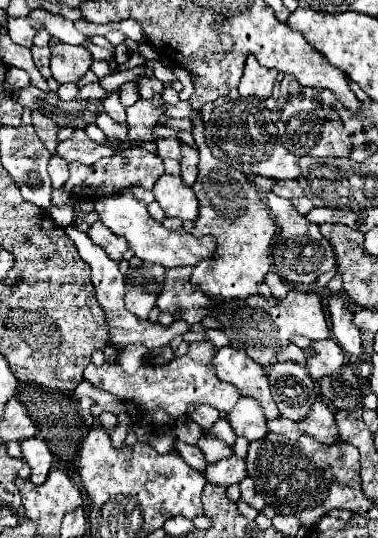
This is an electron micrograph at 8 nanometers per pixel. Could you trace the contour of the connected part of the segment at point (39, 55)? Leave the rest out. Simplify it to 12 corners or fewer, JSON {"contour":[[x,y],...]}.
{"contour":[[31,48],[37,70],[51,78],[51,48]]}

